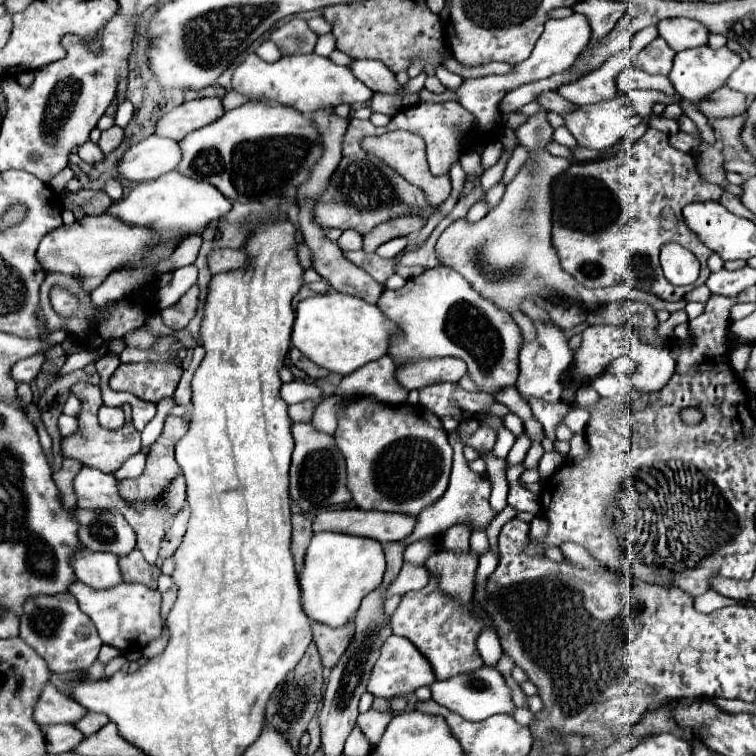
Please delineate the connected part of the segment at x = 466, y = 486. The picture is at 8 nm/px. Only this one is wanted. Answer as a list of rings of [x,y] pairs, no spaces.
[[[449,432],[449,444],[455,452],[453,454],[453,472],[451,472],[449,488],[443,494],[443,498],[439,498],[439,502],[435,502],[433,506],[427,506],[427,510],[423,510],[423,514],[419,514],[419,520],[417,520],[417,526],[415,526],[413,534],[403,540],[405,546],[409,546],[409,544],[413,544],[421,538],[439,538],[451,526],[457,526],[457,524],[467,524],[471,530],[483,530],[497,516],[489,506],[489,492],[491,492],[489,478],[485,474],[475,474],[473,470],[469,470],[467,460],[463,456],[463,444],[459,440],[455,440],[451,432]]]

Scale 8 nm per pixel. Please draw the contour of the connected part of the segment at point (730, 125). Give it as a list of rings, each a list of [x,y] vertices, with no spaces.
[[[745,114],[733,116],[733,118],[719,118],[719,120],[709,120],[709,126],[717,138],[717,144],[729,146],[739,154],[745,154],[745,146],[741,140],[741,130],[743,130],[743,120]]]

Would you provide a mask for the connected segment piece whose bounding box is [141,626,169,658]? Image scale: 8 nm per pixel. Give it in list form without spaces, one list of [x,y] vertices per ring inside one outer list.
[[[165,626],[165,630],[163,630],[163,634],[155,640],[155,642],[149,642],[147,644],[147,648],[143,648],[143,656],[145,658],[153,658],[153,656],[157,656],[157,654],[161,654],[161,650],[167,646],[167,640],[169,640],[169,630],[167,630],[167,626]]]

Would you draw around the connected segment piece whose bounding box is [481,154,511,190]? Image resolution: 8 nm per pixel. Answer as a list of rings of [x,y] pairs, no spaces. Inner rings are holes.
[[[507,154],[507,158],[499,158],[499,162],[497,162],[495,166],[491,166],[489,170],[485,170],[485,174],[483,174],[483,178],[481,178],[483,190],[487,190],[489,186],[493,186],[495,182],[499,182],[499,180],[503,178],[503,172],[505,172],[505,168],[507,168],[509,158],[511,158],[511,154]]]

